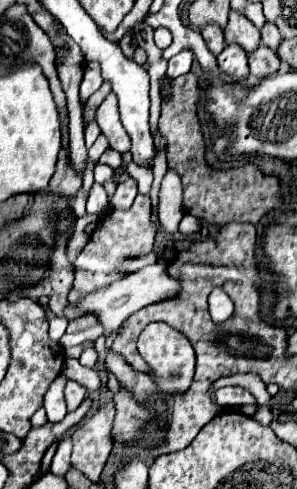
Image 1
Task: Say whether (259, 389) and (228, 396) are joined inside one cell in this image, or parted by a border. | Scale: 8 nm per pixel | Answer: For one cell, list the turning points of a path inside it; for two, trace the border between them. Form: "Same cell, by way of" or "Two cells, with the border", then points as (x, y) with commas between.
Two cells, with the border (213, 391), (228, 386), (243, 387), (243, 389), (248, 389), (253, 394), (253, 397), (255, 397), (256, 399), (256, 404)

